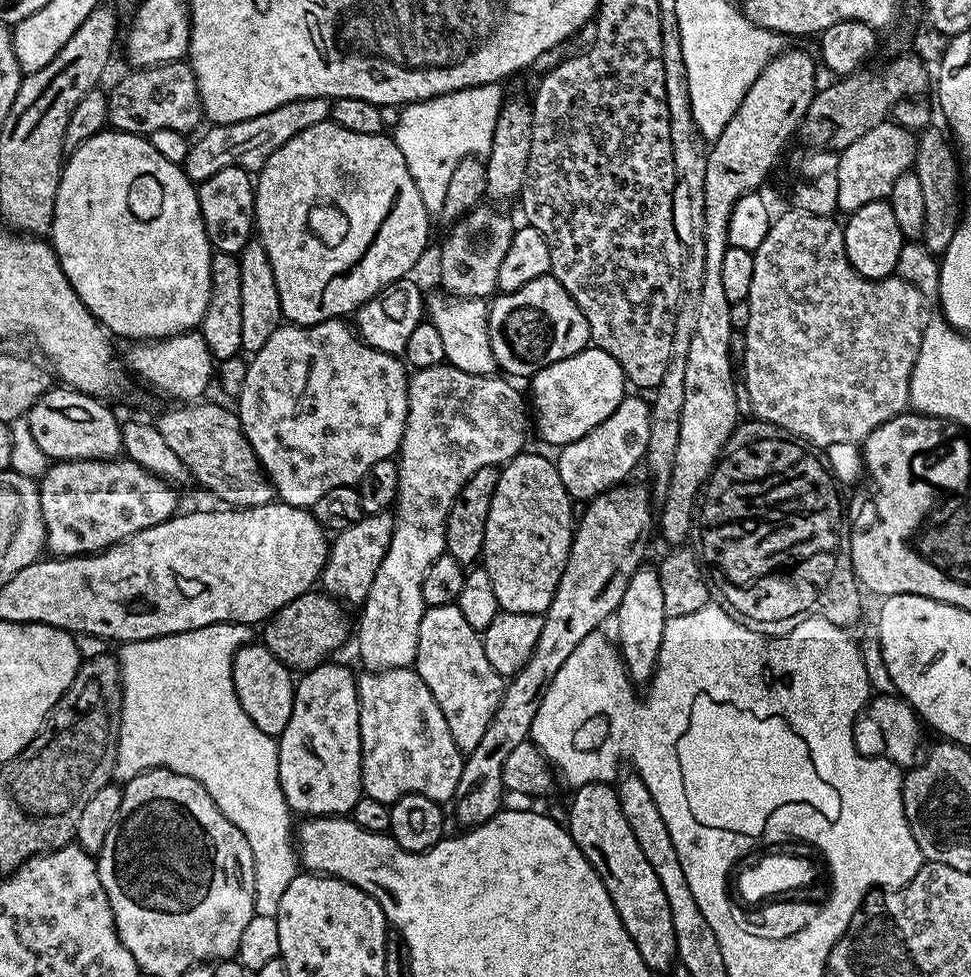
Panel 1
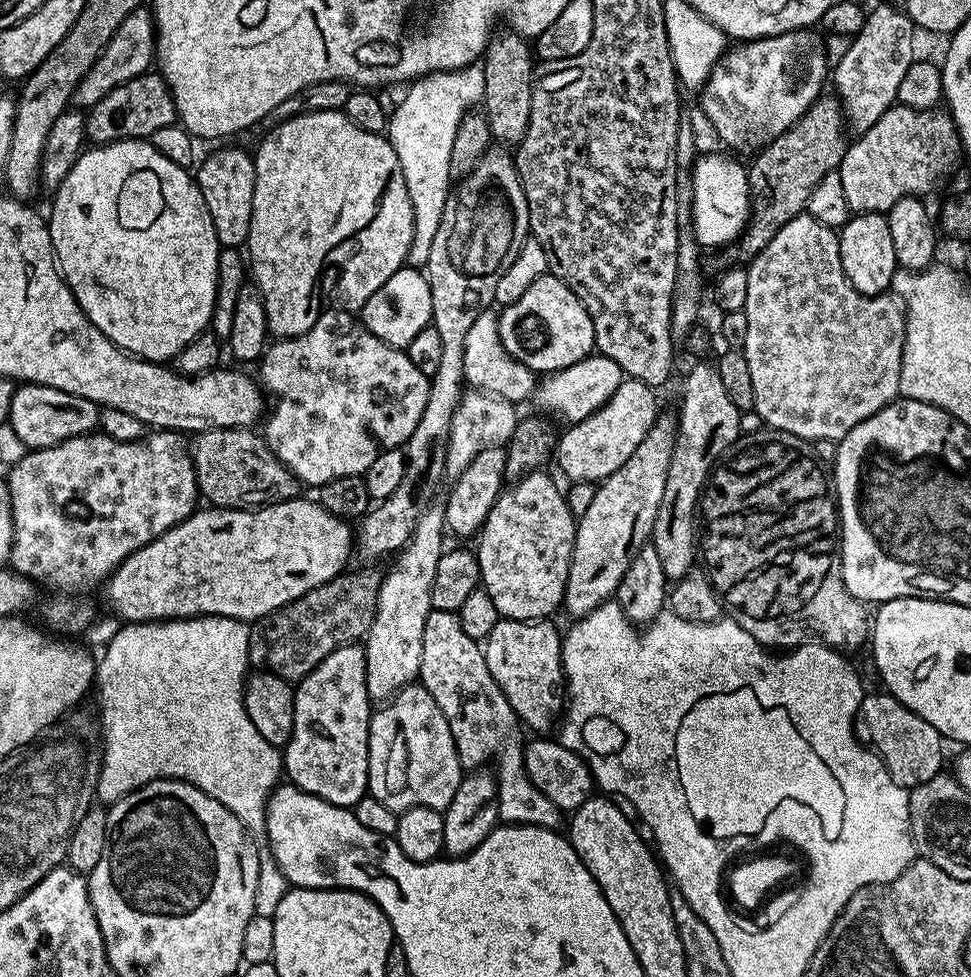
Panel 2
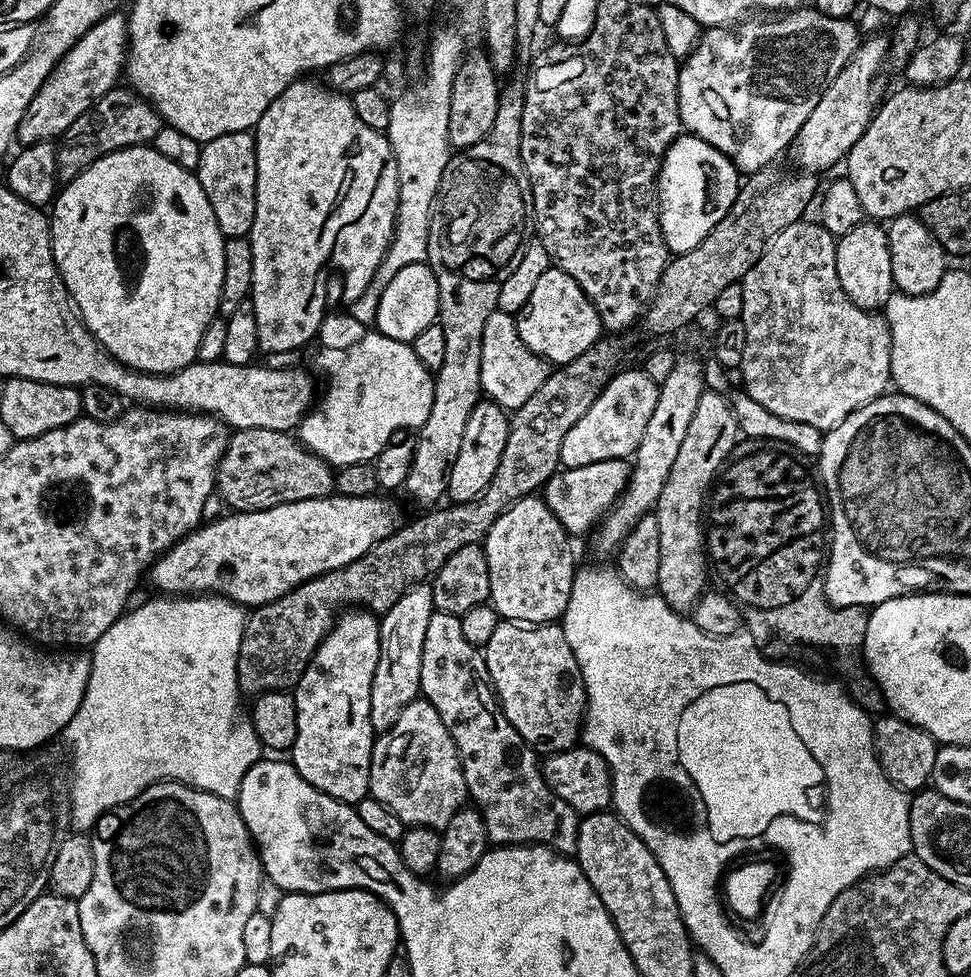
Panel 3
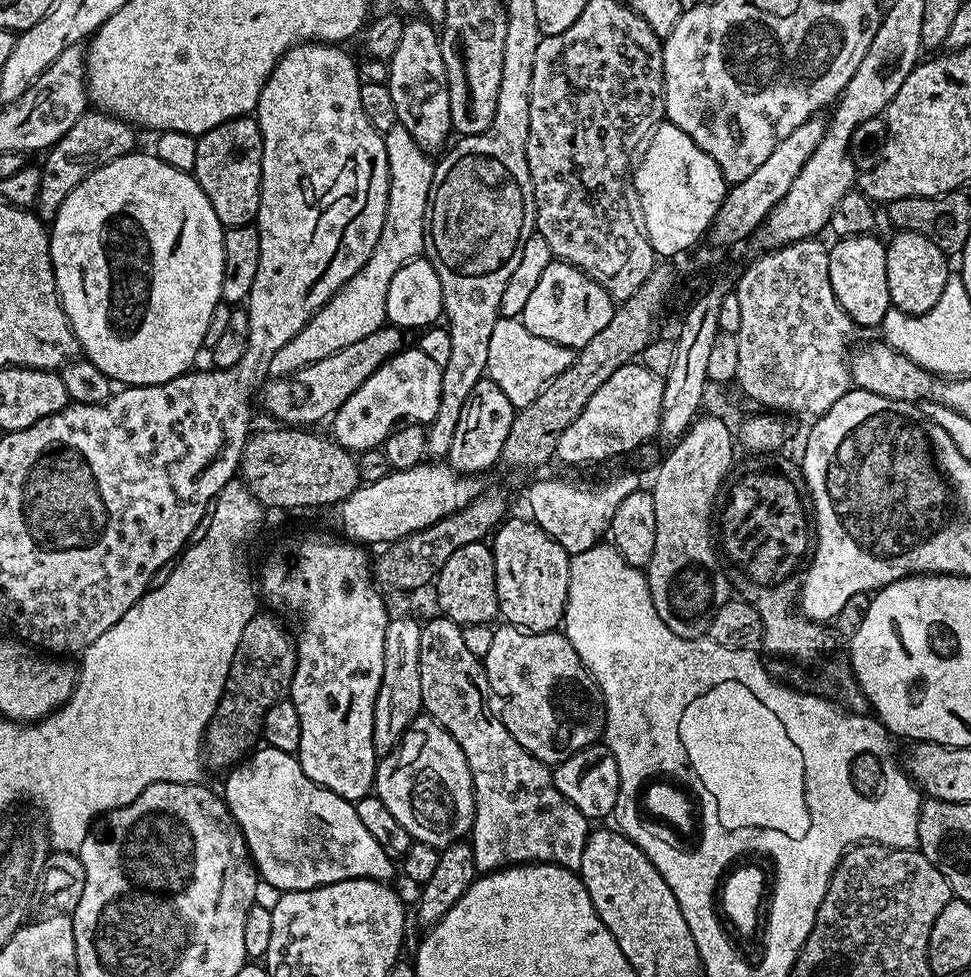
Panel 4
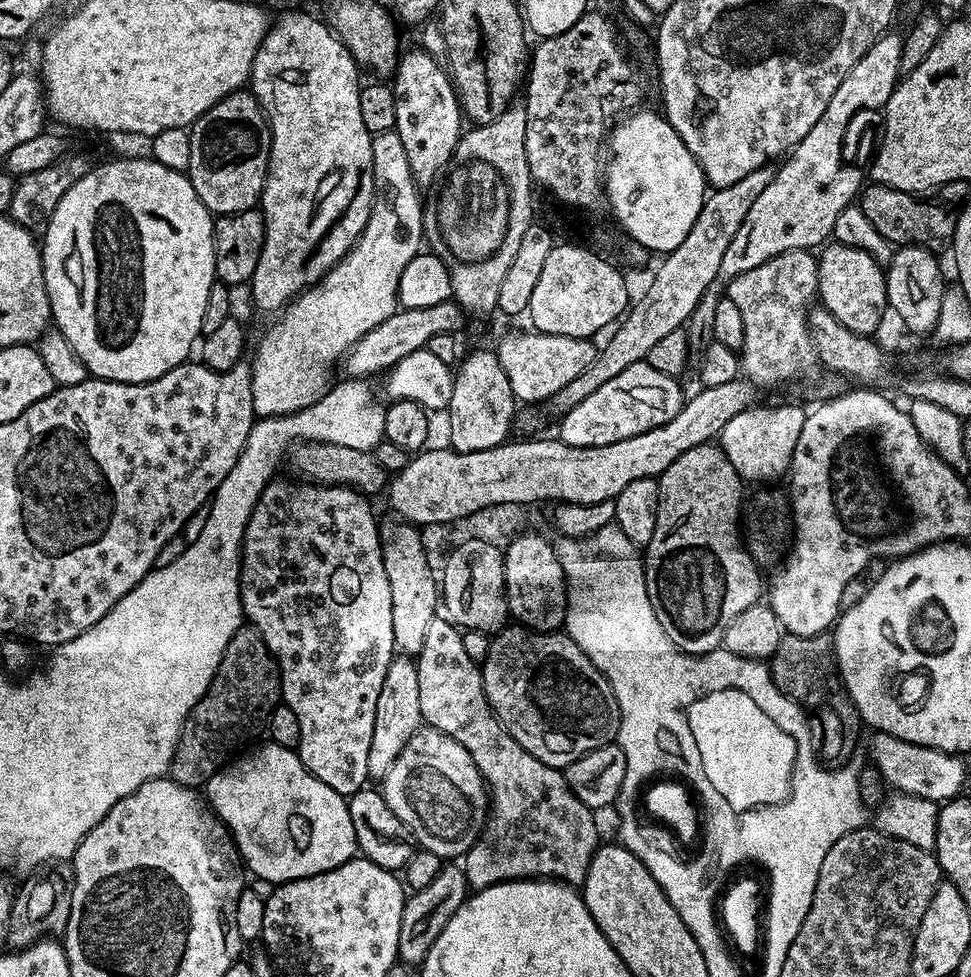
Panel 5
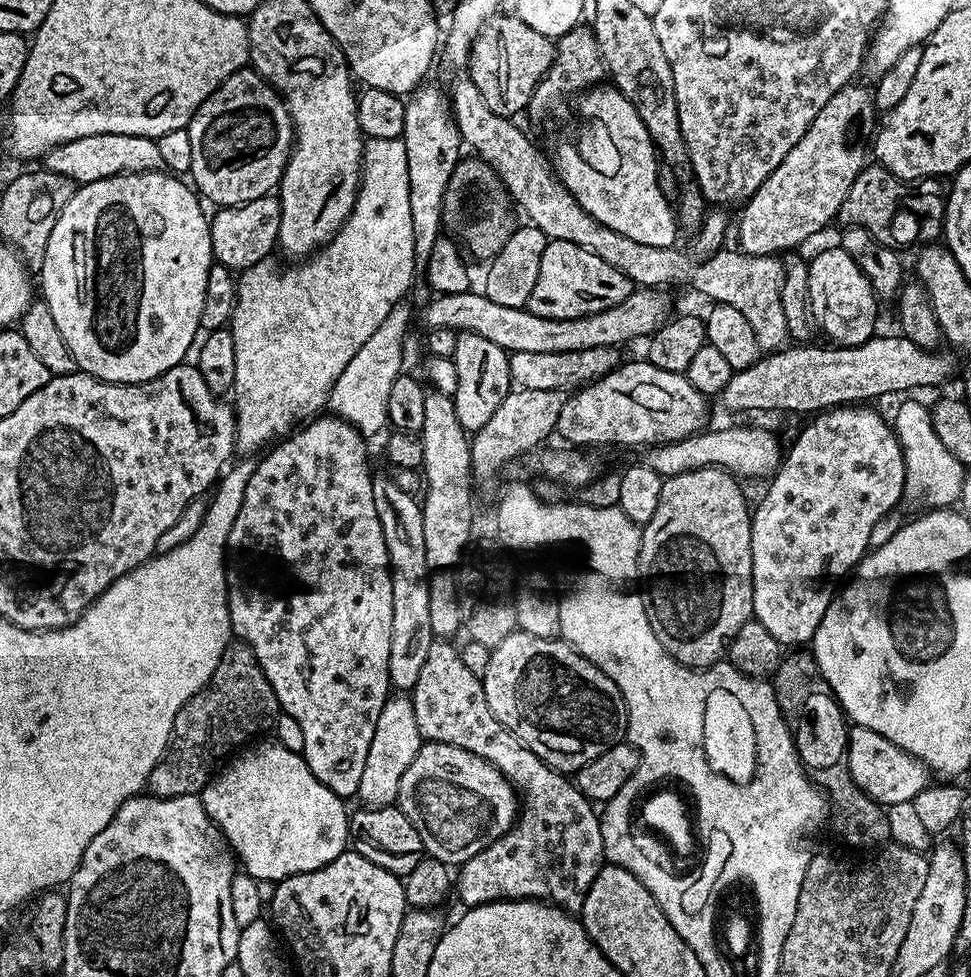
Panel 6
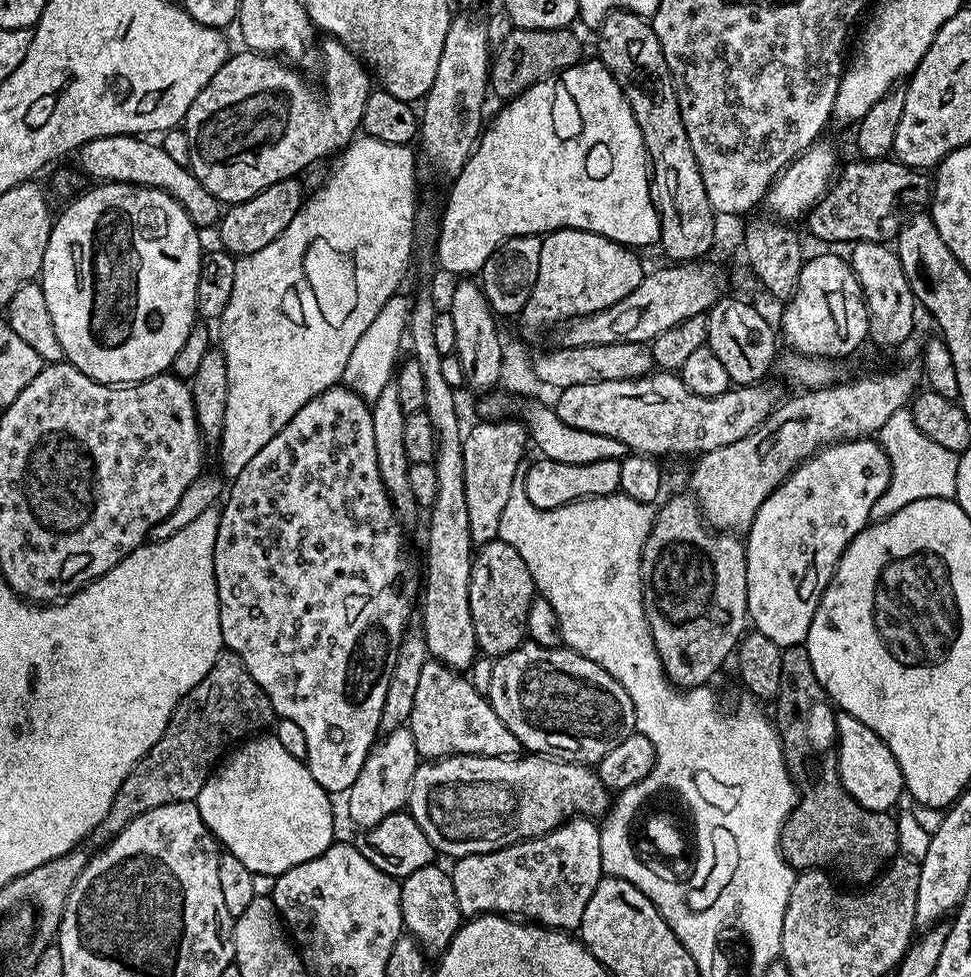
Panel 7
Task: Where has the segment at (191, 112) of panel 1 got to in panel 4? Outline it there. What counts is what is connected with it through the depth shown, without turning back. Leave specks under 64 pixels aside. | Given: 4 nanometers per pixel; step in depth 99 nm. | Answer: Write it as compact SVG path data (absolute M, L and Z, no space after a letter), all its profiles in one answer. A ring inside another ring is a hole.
M85 110L78 122L74 122L74 126L70 126L70 130L66 130L66 134L62 134L62 138L47 149L44 164L39 165L40 185L34 205L36 215L45 222L55 220L70 190L77 188L90 173L134 151L137 147L136 132L137 129L128 121L120 120L109 112Z

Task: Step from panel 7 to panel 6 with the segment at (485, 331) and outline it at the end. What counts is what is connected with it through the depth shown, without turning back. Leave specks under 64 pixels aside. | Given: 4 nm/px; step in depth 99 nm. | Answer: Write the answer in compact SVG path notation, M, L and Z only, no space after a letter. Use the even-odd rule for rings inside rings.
M462 332L456 337L454 354L451 356L458 370L458 390L454 397L458 422L462 422L464 431L474 434L494 415L498 405L514 385L510 374L509 353L502 346L494 346L487 338L473 332Z

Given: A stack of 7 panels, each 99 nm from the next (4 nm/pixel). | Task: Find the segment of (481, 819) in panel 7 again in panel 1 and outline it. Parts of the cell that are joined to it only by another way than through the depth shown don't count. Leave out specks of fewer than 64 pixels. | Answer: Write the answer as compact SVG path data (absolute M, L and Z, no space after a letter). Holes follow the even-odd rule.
M411 667L368 670L359 677L356 689L360 699L360 741L362 742L363 795L378 798L378 802L392 805L399 796L422 794L431 800L451 801L456 794L458 778L462 778L464 756L458 750L438 710L438 702L430 694L426 682Z

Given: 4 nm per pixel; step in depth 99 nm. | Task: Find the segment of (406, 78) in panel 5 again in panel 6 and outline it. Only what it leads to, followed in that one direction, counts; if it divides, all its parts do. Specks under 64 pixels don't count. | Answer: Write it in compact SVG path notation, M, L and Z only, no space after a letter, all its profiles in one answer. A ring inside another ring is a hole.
M430 82L420 84L406 100L406 126L403 142L406 146L406 166L410 174L410 222L414 225L414 258L417 269L427 269L430 250L434 242L441 239L442 202L446 198L446 186L450 174L454 174L456 165L462 159L462 141L456 129L450 100Z

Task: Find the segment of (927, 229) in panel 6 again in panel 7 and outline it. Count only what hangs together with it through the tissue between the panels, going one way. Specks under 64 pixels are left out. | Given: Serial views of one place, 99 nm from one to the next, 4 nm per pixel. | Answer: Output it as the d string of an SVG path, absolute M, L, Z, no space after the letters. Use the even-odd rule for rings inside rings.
M856 158L853 164L848 164L845 168L843 165L828 193L806 213L808 228L818 239L825 240L828 243L825 245L828 246L851 246L857 242L888 244L895 241L902 223L900 211L904 207L912 210L917 206L927 205L932 199L933 181L924 176L927 175L923 171L907 168L895 158Z

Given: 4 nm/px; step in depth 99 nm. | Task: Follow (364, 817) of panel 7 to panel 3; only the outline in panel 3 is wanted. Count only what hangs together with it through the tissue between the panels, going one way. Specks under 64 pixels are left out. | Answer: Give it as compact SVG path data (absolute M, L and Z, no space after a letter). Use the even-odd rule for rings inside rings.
M427 583L416 584L380 620L380 657L374 670L370 690L370 722L377 733L387 732L398 722L398 714L421 695L422 642L426 642L426 626L430 626L432 590Z

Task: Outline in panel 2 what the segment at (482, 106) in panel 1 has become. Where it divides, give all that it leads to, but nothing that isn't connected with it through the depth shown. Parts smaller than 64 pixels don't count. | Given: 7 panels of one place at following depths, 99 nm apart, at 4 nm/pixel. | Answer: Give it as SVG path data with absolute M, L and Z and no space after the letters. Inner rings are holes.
M474 63L453 72L431 72L411 81L407 88L400 105L391 109L386 139L391 142L394 154L398 154L398 162L402 162L402 178L406 178L410 206L414 206L414 238L407 263L424 266L430 258L430 246L434 246L434 234L438 234L438 222L450 191L450 149L454 146L454 134L464 113L483 101L484 69Z

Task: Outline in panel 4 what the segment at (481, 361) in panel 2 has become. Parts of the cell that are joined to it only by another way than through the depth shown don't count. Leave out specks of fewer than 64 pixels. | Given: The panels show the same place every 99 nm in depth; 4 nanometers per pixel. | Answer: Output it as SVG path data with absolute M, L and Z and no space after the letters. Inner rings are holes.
M501 318L494 326L494 334L490 334L486 376L496 383L506 398L510 398L512 407L519 410L530 406L541 390L572 364L573 355L573 349L546 338L538 338L538 334L530 334L523 319Z

